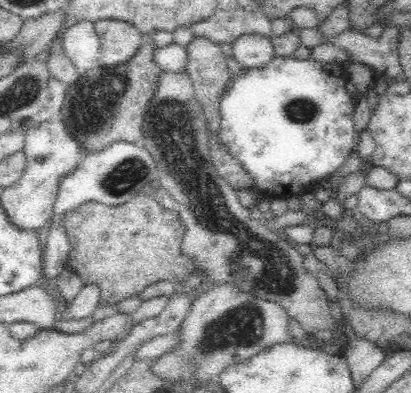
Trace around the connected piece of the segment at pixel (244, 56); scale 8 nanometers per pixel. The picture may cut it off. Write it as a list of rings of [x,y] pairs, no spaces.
[[[245,34],[232,46],[235,61],[247,70],[268,66],[277,57],[271,35]]]

